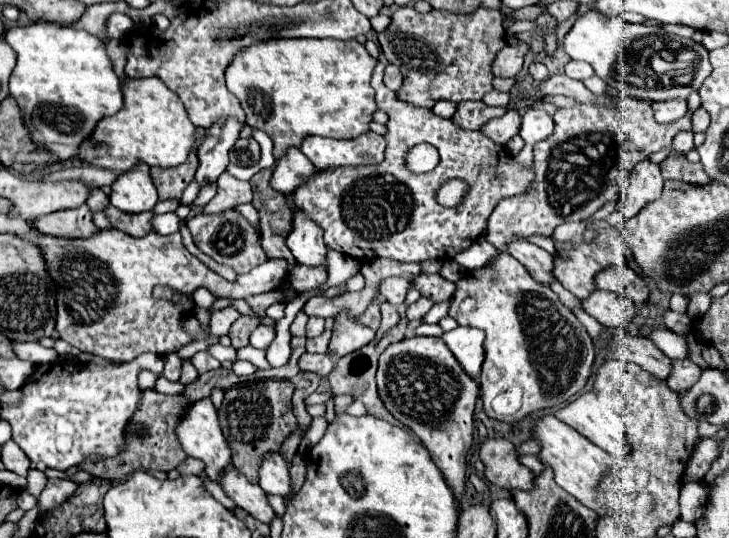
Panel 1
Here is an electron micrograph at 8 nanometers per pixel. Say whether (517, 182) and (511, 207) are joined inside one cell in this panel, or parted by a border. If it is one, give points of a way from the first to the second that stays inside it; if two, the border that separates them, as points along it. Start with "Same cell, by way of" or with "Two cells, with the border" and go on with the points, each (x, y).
Two cells, with the border (484, 236), (488, 218), (496, 209), (496, 206), (509, 196), (516, 197), (518, 194), (527, 193), (528, 188), (535, 181), (535, 170), (532, 166)

